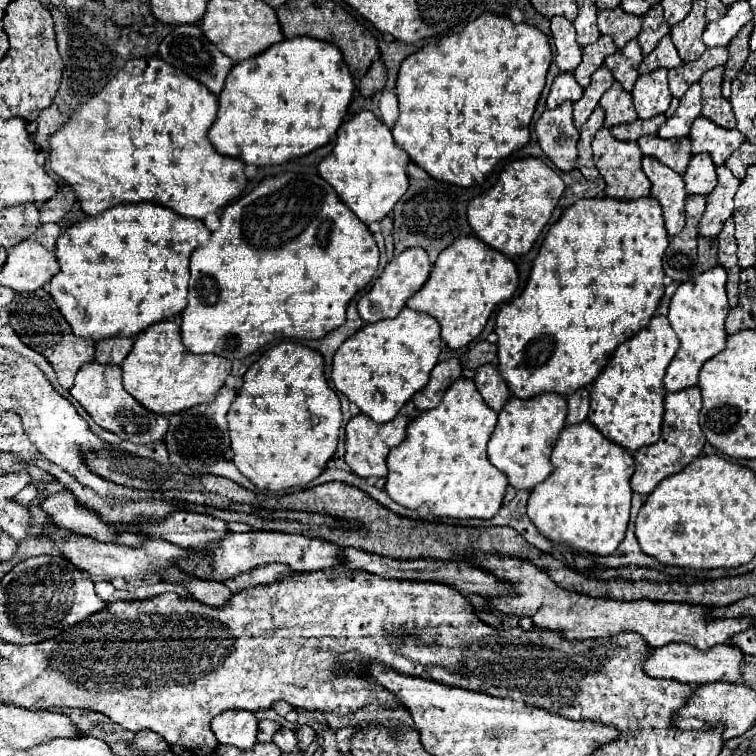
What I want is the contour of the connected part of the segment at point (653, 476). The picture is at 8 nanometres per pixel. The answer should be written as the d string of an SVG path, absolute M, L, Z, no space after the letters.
M699 386L685 388L665 396L665 420L663 420L663 432L659 442L647 448L639 448L635 452L635 474L631 478L633 492L639 492L643 496L651 494L663 478L681 472L687 464L691 464L701 454L705 446L705 434L701 432L699 426L699 412L701 412Z

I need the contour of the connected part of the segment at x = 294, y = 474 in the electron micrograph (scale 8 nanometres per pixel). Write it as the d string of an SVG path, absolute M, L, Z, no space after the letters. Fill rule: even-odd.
M281 342L263 352L263 356L245 372L243 388L229 410L229 436L235 452L233 464L243 476L247 476L257 488L281 492L295 486L305 486L315 480L325 464L333 458L339 442L341 428L341 402L325 378L323 358L315 350L297 342Z

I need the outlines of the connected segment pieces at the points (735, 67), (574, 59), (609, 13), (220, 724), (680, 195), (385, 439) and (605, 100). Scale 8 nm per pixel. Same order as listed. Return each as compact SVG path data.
M747 22L739 34L731 40L727 46L729 50L729 60L725 64L725 76L723 76L723 98L729 98L731 94L731 82L739 74L739 70L745 66L747 56L749 56L749 34L753 30L753 22Z
M563 16L551 18L551 32L555 40L555 62L561 72L573 72L581 62L581 46L575 42L575 26Z
M613 8L613 10L601 10L597 24L601 34L611 36L617 48L623 48L629 40L637 38L637 34L641 32L643 18L627 14L621 8Z
M227 710L213 718L211 728L219 744L249 750L257 742L257 718L249 710Z
M645 156L643 170L651 180L651 196L659 200L665 216L665 228L669 236L675 236L685 226L685 182L681 174L673 172L669 166L659 160Z
M407 402L407 404L403 406L403 410L401 410L391 422L385 422L385 424L373 422L367 414L357 414L357 416L353 416L353 418L347 422L347 426L345 426L345 428L347 428L347 430L345 430L345 434L347 434L347 440L345 440L345 448L347 448L347 452L345 452L345 462L347 462L347 466L349 466L357 476L361 476L361 478L369 478L369 476L381 478L381 476L385 476L385 474L387 474L385 458L387 458L387 454L389 454L391 448L399 446L399 444L405 440L405 436L407 436L407 426L409 426L409 422L411 422L415 416L417 416L417 408L415 408L413 402Z
M613 82L613 86L603 94L599 106L605 110L605 128L637 120L633 98L629 92L623 90L619 82Z

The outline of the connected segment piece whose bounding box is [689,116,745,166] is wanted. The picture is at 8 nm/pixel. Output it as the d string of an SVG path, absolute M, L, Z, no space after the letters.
M703 116L693 122L689 138L693 144L693 154L711 154L715 166L723 164L733 154L733 150L737 150L741 142L745 142L745 136L739 130L721 128Z

